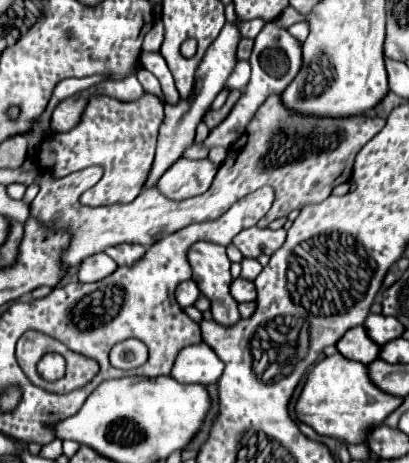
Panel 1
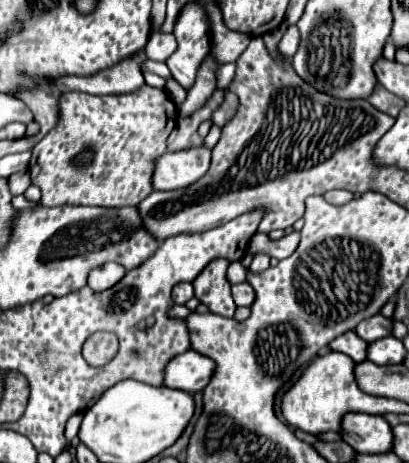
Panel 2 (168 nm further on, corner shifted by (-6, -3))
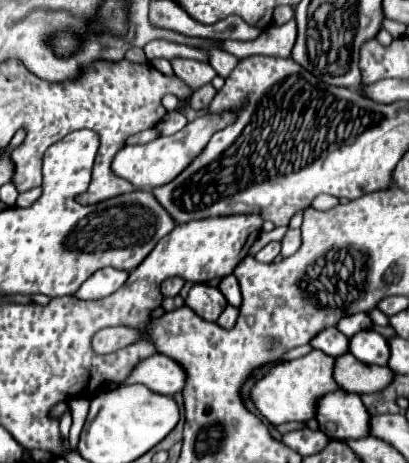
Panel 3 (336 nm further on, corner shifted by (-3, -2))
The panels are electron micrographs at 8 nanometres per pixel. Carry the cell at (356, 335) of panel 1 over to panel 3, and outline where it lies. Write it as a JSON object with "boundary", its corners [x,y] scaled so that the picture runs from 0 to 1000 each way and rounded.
{"boundary":[[[800,708],[800,713],[785,713],[775,721],[775,730],[765,730],[756,739],[765,752],[824,773],[844,760],[853,760],[853,730],[844,730],[824,708]]]}

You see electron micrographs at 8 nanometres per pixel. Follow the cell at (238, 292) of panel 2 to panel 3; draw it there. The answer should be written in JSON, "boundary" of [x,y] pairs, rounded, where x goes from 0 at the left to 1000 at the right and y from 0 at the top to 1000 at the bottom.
{"boundary":[[[570,592],[550,596],[550,600],[535,609],[535,626],[540,626],[540,635],[555,644],[560,657],[570,657],[570,661],[584,661],[584,657],[589,657],[584,609],[579,609],[579,600],[575,600]]]}

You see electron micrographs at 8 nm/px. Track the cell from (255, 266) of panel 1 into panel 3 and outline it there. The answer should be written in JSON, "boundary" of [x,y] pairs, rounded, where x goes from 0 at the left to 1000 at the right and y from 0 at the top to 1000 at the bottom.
{"boundary":[[[663,523],[663,527],[653,527],[643,540],[633,540],[623,557],[628,557],[633,566],[667,566],[667,562],[682,553],[682,544],[687,544],[687,527],[682,527],[682,523]]]}

